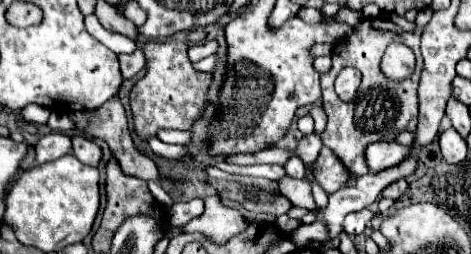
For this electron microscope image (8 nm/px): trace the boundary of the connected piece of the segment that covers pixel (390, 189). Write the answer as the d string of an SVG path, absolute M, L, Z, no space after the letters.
M397 180L397 182L393 182L391 186L387 186L381 194L385 196L385 198L391 198L391 200L397 200L397 198L401 198L401 194L407 190L407 182L405 180Z

